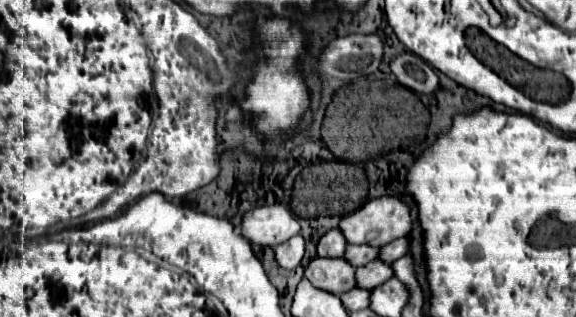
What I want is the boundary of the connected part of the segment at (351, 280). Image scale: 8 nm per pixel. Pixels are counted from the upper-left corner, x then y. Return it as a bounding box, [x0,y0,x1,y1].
[305,258,355,296]

